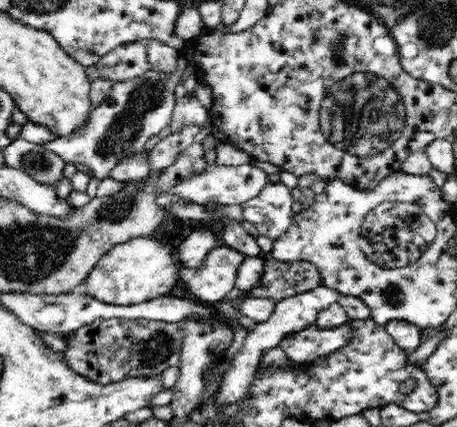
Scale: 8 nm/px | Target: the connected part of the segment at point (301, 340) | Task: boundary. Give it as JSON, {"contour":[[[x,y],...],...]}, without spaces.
{"contour":[[[349,321],[343,325],[320,329],[315,325],[288,334],[278,344],[293,362],[314,361],[344,346],[352,338]]]}

